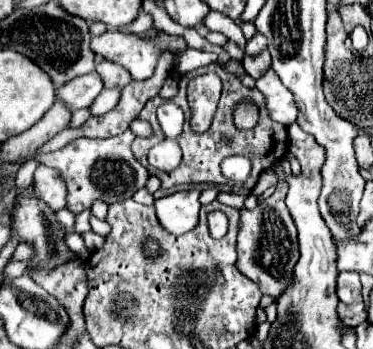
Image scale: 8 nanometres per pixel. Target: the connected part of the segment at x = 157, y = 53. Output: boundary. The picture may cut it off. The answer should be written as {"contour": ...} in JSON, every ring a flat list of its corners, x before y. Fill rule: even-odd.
{"contour":[[115,29,115,31,107,31,99,37,93,37,91,39,91,49,97,53,97,55,103,55,105,59,111,59,115,63,121,63,133,79,149,79,153,75,153,69,159,61,159,57,165,53,165,51,171,51,173,55,179,55,181,51,187,49,185,41,181,37,173,37,173,35,167,35,165,31,157,31,157,39,145,39,145,37,139,37,139,35,129,35,127,31,121,31,121,29]]}

